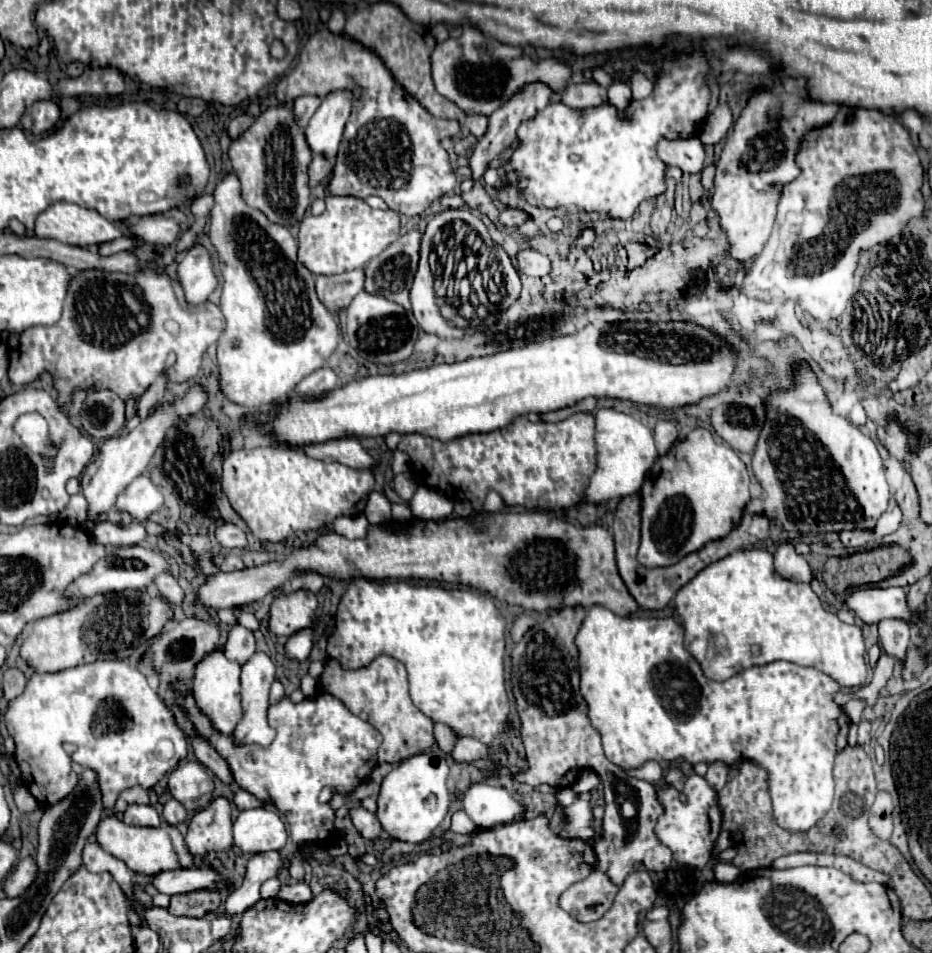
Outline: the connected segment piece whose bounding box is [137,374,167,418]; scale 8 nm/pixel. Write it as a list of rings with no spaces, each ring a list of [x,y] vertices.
[[[161,374],[161,376],[143,392],[143,396],[141,396],[139,402],[137,402],[137,410],[139,410],[139,416],[141,416],[141,418],[147,418],[149,410],[155,408],[155,406],[163,400],[163,396],[165,396],[165,384],[167,384],[167,378],[165,378],[165,374]]]

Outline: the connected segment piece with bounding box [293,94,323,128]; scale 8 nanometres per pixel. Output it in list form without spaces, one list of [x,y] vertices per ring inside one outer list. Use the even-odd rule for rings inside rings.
[[[305,94],[305,96],[301,96],[301,98],[297,98],[295,102],[293,102],[293,108],[295,108],[295,116],[297,116],[297,124],[299,126],[307,126],[307,122],[309,122],[309,118],[315,114],[315,110],[317,110],[317,106],[321,106],[321,98],[317,98],[317,96],[309,96],[309,94]]]

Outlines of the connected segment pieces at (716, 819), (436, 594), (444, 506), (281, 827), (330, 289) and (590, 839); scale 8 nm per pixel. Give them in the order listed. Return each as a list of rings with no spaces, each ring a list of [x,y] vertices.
[[[691,774],[683,788],[687,802],[679,802],[677,790],[673,786],[659,788],[659,802],[665,806],[665,814],[657,822],[657,836],[659,840],[671,848],[673,858],[679,864],[703,868],[711,860],[713,844],[721,830],[721,810],[717,806],[717,794],[709,788],[705,778]]]
[[[355,578],[337,606],[335,632],[329,638],[327,652],[347,670],[363,668],[379,654],[397,658],[409,672],[413,704],[431,720],[449,726],[457,736],[473,736],[489,746],[499,734],[505,734],[511,728],[511,708],[503,664],[505,618],[485,594],[457,588],[447,590],[435,586],[417,586],[401,580],[373,582],[367,578]]]
[[[421,486],[415,496],[409,502],[413,516],[421,518],[421,520],[443,520],[447,516],[451,516],[453,512],[453,502],[443,496],[441,492]]]
[[[267,808],[243,810],[233,822],[233,844],[243,854],[281,850],[287,840],[289,836],[285,822],[275,810]]]
[[[357,268],[337,276],[317,276],[317,296],[331,310],[347,308],[353,296],[365,286],[365,268]]]
[[[561,788],[557,794],[557,804],[565,816],[565,826],[559,832],[561,838],[569,840],[583,840],[589,846],[595,846],[595,828],[593,828],[593,812],[591,804],[575,794],[571,788]]]

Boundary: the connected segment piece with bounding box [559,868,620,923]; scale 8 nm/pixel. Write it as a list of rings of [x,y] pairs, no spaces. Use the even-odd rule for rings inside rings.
[[[593,868],[593,872],[585,878],[585,880],[579,880],[575,882],[573,886],[569,886],[561,898],[559,898],[559,906],[571,914],[571,918],[575,918],[577,922],[588,923],[592,921],[599,920],[604,916],[604,914],[611,908],[612,903],[616,894],[618,893],[620,887],[613,884],[611,878]],[[587,880],[607,880],[609,883],[609,893],[602,894],[596,891],[596,894],[601,899],[590,899],[587,900]]]

